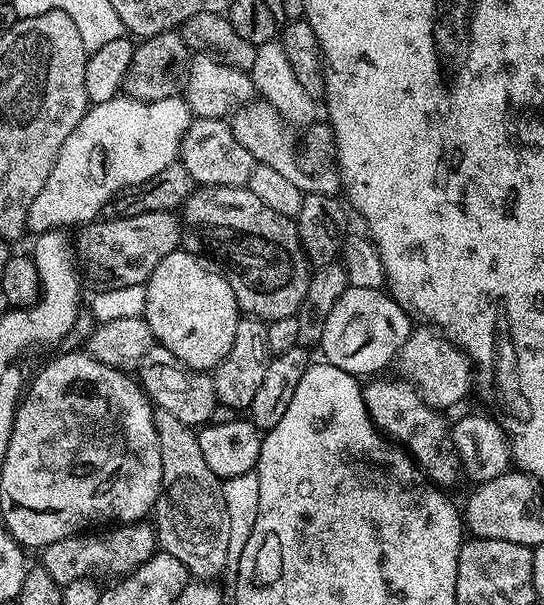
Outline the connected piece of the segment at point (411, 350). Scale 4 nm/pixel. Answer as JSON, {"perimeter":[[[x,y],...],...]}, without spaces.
{"perimeter":[[[427,323],[417,324],[413,328],[406,343],[400,348],[399,365],[399,376],[414,385],[432,409],[448,411],[451,405],[458,404],[471,389],[474,389],[472,360],[445,333]]]}

